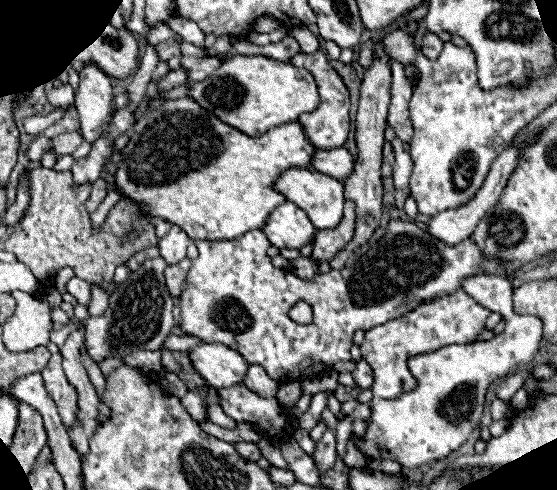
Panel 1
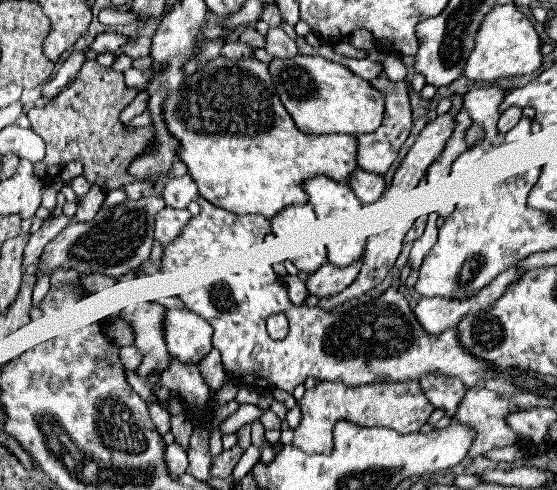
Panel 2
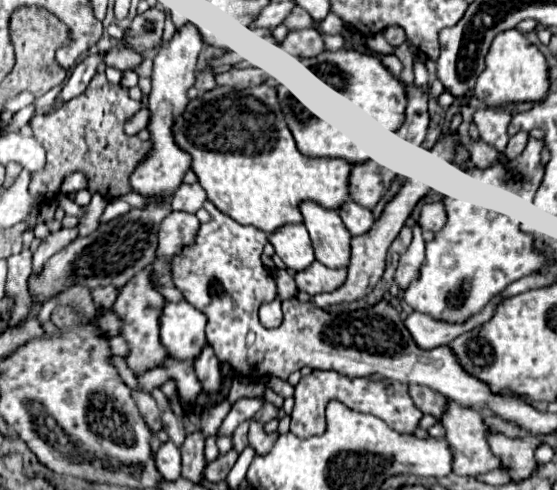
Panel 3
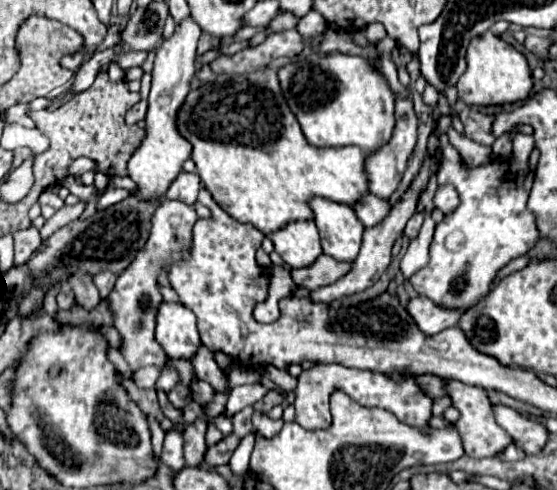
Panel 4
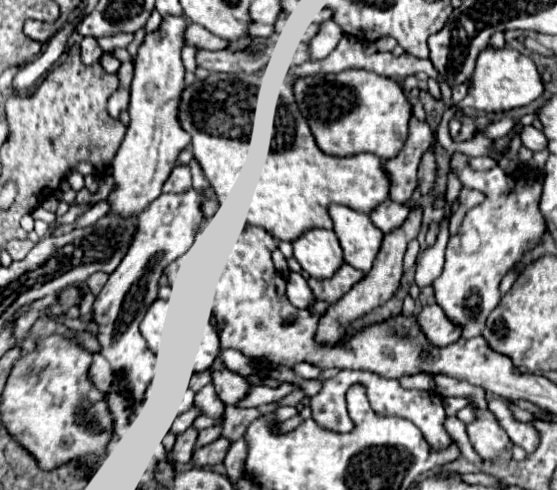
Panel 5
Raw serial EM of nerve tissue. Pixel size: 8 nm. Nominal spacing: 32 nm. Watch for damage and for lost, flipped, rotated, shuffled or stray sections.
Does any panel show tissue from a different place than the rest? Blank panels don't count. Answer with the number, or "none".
none

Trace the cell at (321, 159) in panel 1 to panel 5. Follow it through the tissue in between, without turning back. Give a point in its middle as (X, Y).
(388, 216)

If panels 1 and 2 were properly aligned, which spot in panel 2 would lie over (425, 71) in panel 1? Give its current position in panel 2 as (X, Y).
(487, 139)

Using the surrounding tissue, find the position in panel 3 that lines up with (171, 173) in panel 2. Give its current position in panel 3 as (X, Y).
(179, 182)

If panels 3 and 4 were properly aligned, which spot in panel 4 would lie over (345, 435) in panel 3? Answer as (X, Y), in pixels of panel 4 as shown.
(352, 432)

